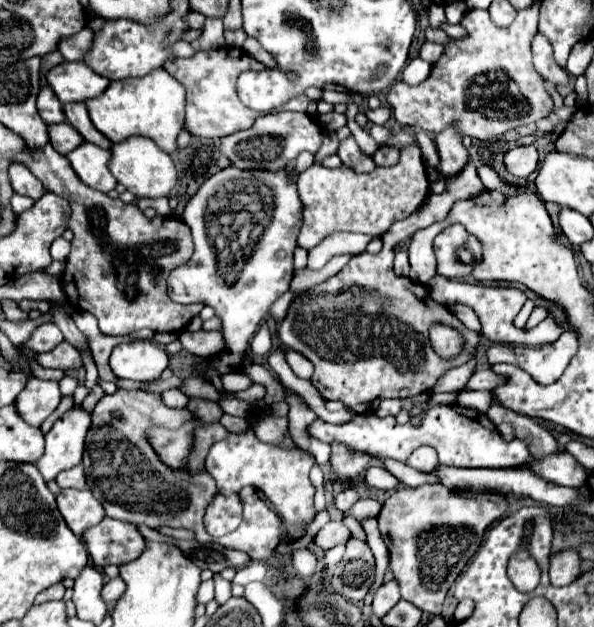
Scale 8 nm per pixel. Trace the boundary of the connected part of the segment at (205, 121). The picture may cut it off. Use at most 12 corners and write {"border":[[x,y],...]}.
{"border":[[243,49],[199,51],[165,69],[187,91],[185,127],[225,137],[259,117],[235,91],[263,63]]}

